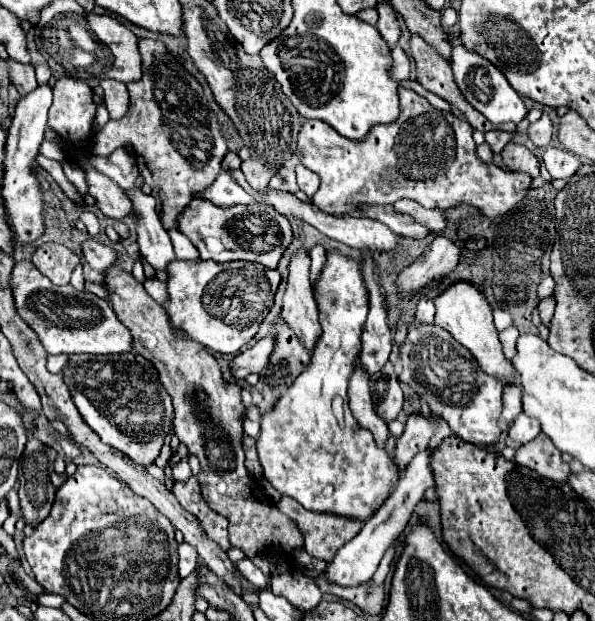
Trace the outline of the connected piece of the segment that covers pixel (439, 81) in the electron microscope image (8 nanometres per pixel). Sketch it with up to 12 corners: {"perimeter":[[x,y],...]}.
{"perimeter":[[410,37],[416,81],[460,109],[478,131],[492,125],[456,89],[450,63],[422,37]]}

